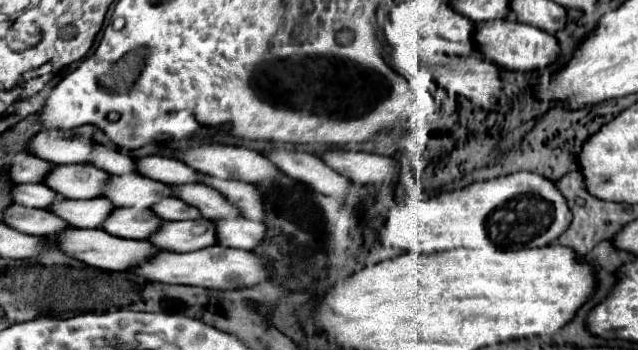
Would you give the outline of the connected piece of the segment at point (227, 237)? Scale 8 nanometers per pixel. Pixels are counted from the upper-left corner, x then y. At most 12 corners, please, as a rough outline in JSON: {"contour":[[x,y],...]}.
{"contour":[[255,220],[215,222],[217,244],[253,250],[265,236]]}

